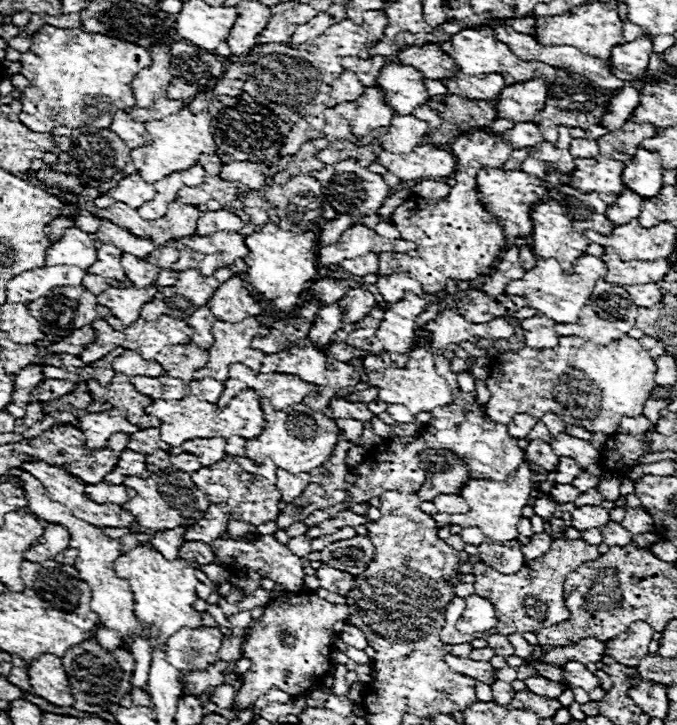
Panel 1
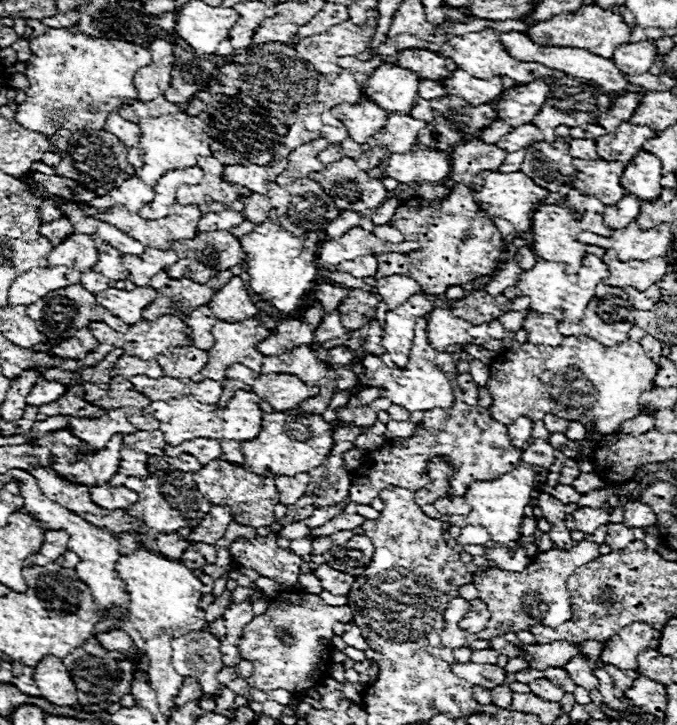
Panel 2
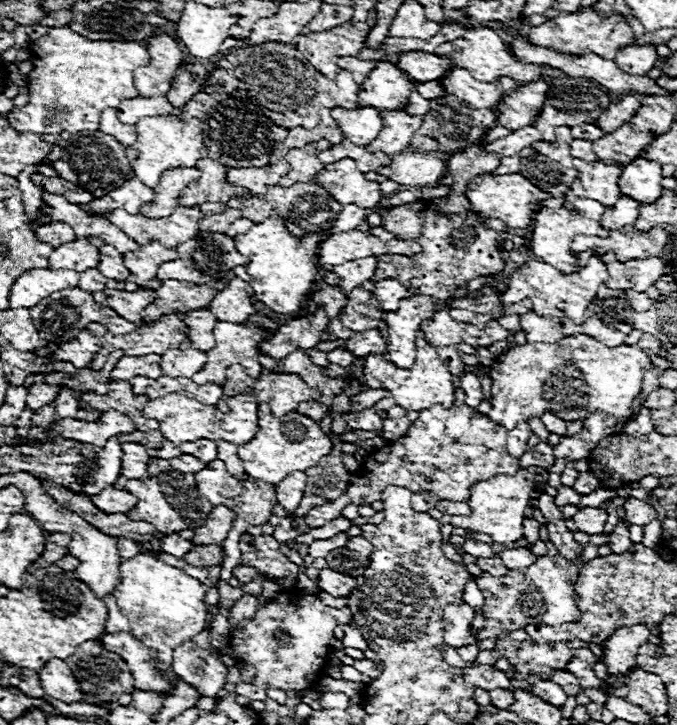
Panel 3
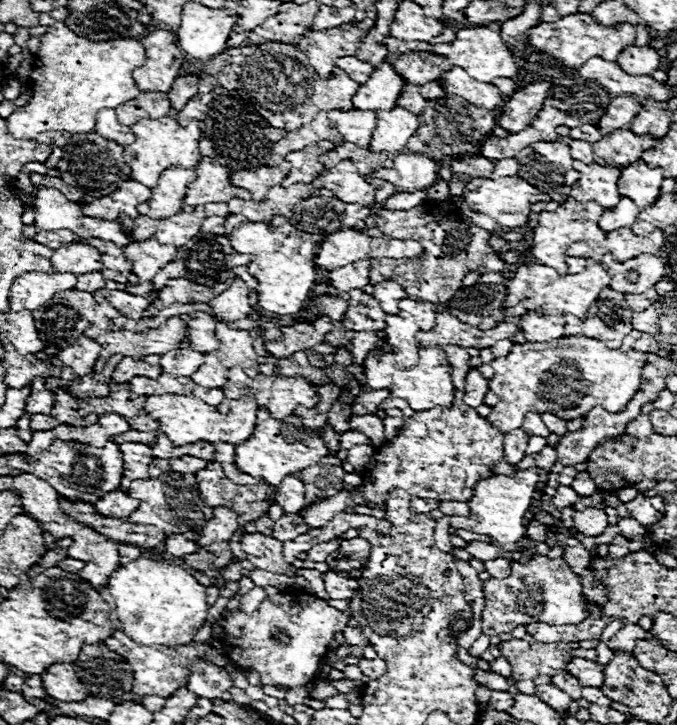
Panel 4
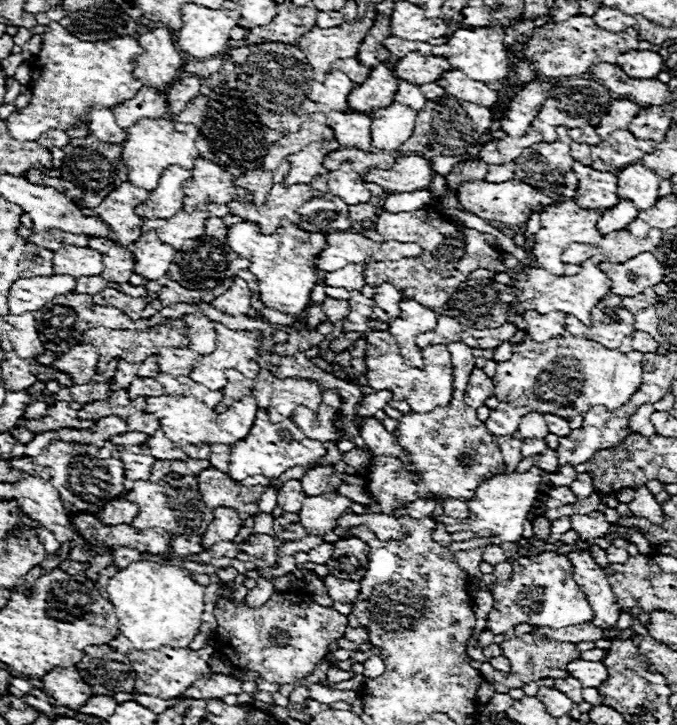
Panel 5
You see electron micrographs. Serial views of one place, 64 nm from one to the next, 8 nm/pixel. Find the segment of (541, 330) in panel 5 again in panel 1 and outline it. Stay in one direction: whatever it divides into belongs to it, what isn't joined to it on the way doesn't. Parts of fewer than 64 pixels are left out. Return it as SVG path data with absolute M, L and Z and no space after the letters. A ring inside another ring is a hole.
M536 314L532 318L526 318L520 322L520 326L524 328L524 340L526 346L530 348L552 348L558 344L558 334L554 330L554 320L550 320L548 316Z

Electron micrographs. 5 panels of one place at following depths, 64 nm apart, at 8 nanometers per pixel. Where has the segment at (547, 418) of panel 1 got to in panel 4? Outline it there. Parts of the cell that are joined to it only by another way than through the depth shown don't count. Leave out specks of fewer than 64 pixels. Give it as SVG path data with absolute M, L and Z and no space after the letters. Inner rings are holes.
M544 412L544 414L542 414L542 420L544 420L546 428L548 428L552 434L564 436L564 434L568 432L568 428L566 428L566 420L562 420L562 418L554 416L554 414L548 414L548 412Z

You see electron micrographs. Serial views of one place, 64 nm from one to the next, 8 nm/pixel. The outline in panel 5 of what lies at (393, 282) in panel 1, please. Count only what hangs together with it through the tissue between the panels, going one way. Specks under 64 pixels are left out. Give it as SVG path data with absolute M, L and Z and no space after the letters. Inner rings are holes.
M392 284L378 286L376 292L374 292L374 300L388 312L390 318L398 318L400 316L399 304L400 300L402 300L402 292L396 290Z

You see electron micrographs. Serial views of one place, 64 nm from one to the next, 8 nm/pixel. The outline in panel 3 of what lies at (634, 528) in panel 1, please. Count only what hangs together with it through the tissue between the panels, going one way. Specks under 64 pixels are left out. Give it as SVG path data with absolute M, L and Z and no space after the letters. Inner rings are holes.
M628 498L624 502L624 510L626 510L626 522L628 524L638 524L638 526L646 526L652 520L658 518L658 512L644 500L638 498Z

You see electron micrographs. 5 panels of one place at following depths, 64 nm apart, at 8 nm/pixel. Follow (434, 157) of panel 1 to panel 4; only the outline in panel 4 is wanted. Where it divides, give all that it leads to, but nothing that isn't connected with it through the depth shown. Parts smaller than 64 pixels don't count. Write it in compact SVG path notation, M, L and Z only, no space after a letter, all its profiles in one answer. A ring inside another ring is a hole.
M398 154L392 168L378 168L374 178L382 178L400 190L426 190L438 180L438 164L422 154Z

